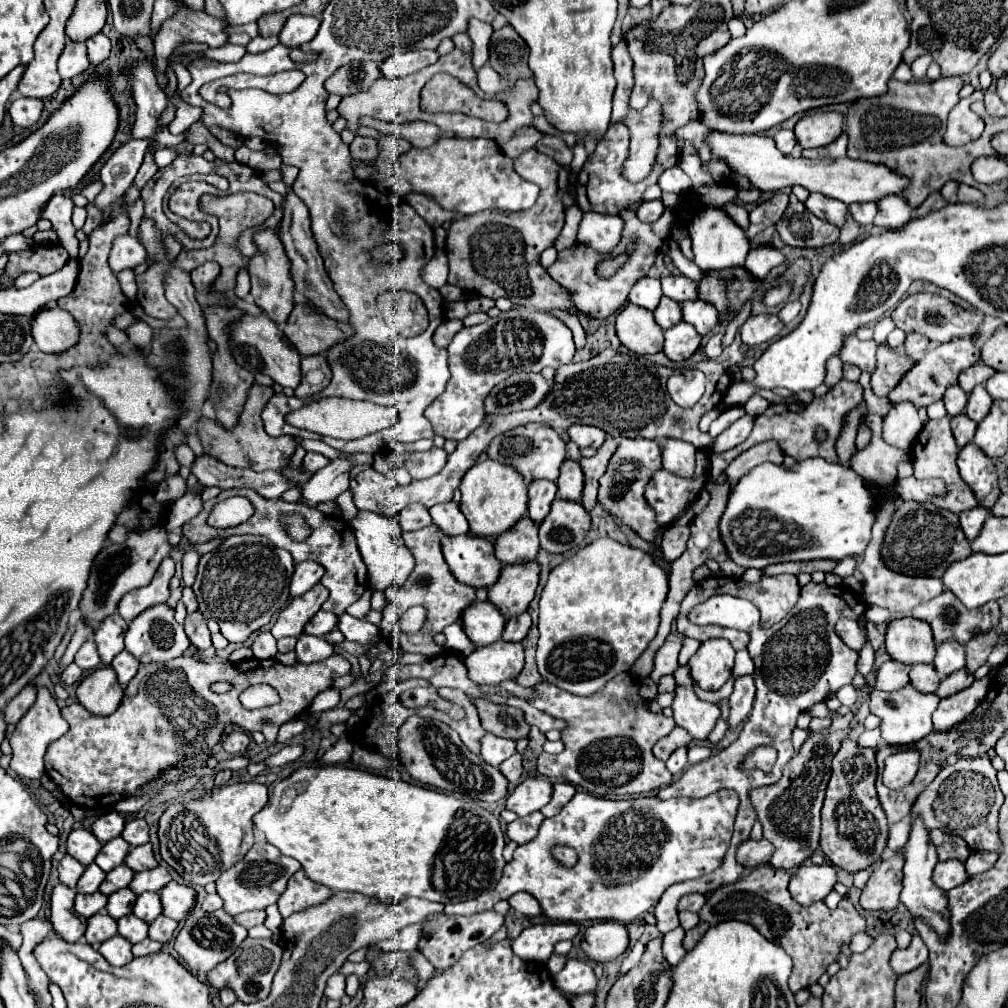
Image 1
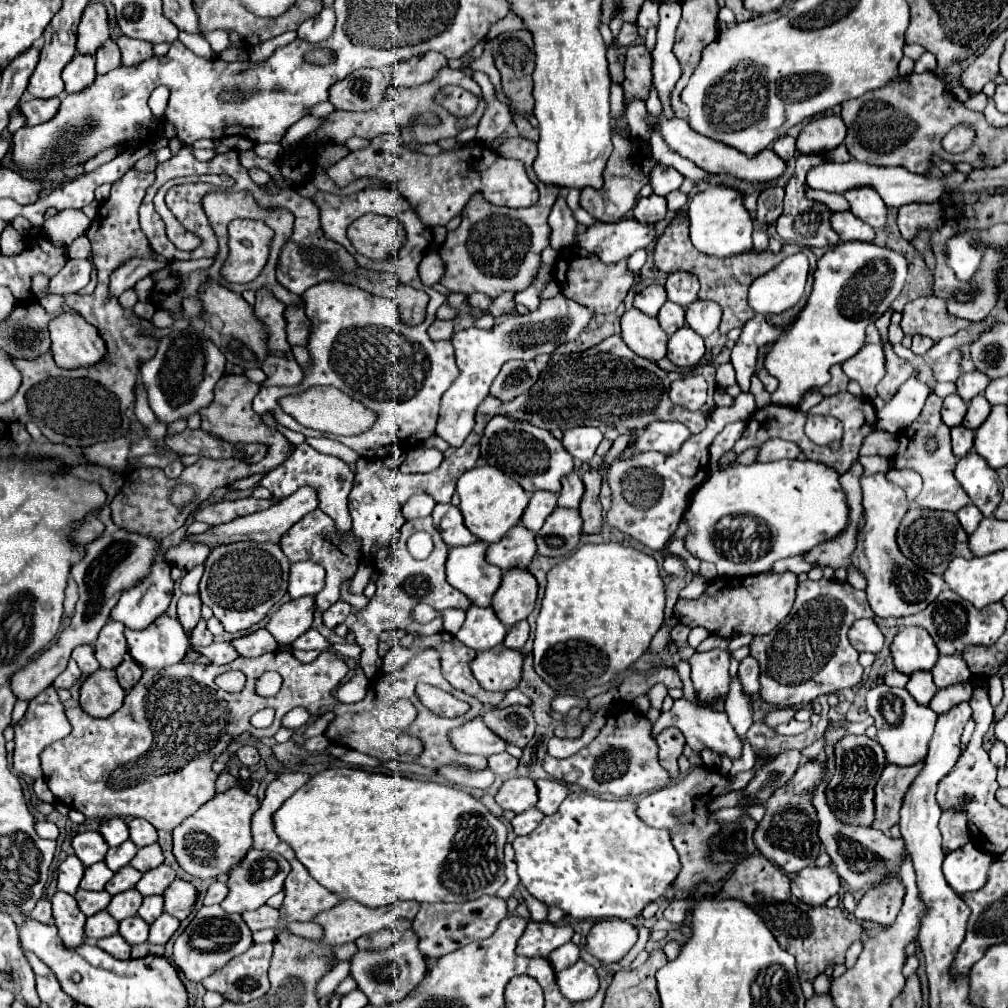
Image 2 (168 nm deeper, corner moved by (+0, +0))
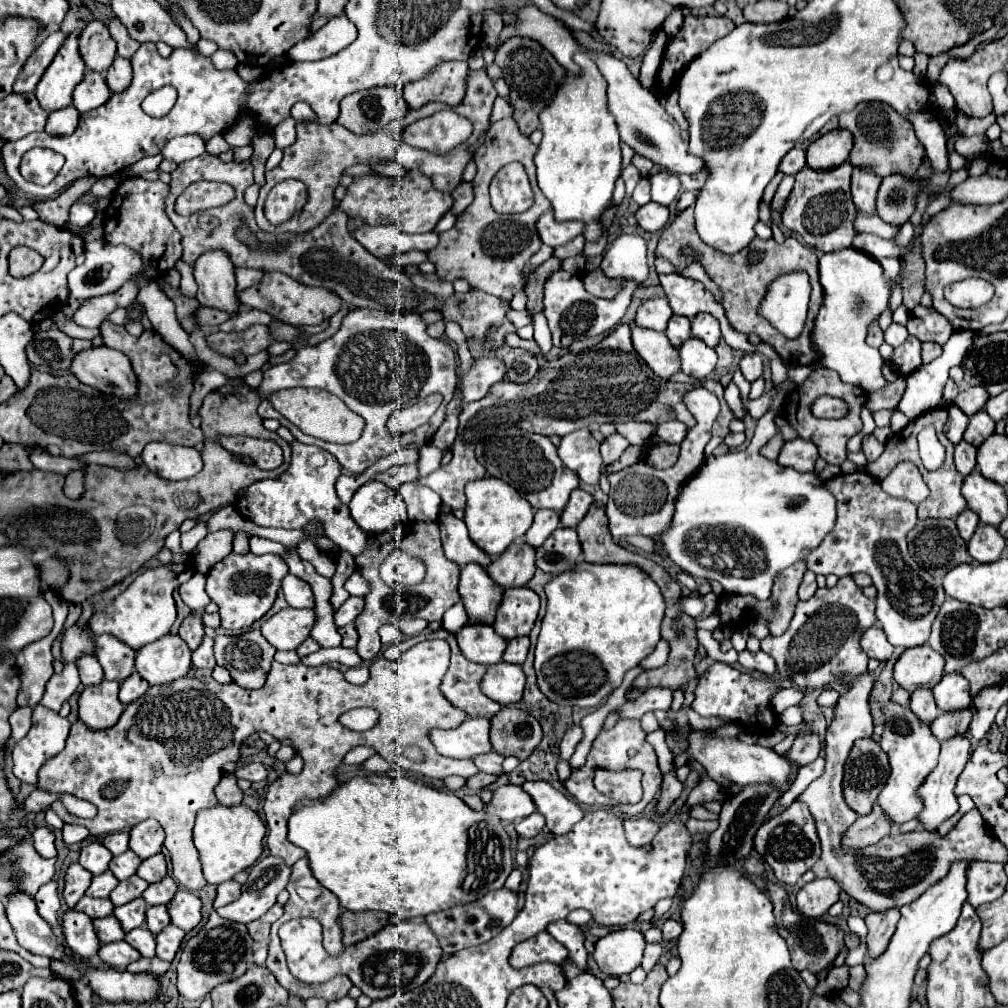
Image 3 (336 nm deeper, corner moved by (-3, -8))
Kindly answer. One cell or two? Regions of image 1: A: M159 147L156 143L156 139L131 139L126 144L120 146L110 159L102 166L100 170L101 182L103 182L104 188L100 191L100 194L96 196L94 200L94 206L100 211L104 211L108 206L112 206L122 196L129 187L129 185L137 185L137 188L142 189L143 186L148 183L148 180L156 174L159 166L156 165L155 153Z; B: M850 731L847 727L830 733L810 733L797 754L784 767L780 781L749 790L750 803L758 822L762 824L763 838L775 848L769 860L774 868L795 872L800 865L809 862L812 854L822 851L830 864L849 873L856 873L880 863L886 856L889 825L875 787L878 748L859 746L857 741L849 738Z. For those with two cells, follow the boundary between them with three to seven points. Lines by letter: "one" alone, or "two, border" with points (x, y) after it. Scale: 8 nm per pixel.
A: two, border (149, 139), (147, 150), (143, 155), (132, 183)
B: two, border (848, 738), (839, 744), (830, 764), (830, 777), (820, 809), (821, 850)

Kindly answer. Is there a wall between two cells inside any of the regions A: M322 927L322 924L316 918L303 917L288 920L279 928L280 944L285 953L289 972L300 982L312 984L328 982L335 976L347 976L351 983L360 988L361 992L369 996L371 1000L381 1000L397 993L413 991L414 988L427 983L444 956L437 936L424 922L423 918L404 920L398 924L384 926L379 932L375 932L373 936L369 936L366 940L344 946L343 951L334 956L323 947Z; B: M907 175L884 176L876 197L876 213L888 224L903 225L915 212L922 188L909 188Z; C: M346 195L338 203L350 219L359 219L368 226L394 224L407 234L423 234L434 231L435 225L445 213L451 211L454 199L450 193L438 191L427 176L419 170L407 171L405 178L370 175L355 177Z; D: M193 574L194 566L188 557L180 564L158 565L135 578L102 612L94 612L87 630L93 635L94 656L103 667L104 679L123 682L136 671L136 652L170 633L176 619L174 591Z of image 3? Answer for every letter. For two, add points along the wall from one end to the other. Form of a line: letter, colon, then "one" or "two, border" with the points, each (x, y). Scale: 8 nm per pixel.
A: one
B: one
C: one
D: two, border (93, 636), (105, 632), (110, 633), (126, 643), (135, 653)

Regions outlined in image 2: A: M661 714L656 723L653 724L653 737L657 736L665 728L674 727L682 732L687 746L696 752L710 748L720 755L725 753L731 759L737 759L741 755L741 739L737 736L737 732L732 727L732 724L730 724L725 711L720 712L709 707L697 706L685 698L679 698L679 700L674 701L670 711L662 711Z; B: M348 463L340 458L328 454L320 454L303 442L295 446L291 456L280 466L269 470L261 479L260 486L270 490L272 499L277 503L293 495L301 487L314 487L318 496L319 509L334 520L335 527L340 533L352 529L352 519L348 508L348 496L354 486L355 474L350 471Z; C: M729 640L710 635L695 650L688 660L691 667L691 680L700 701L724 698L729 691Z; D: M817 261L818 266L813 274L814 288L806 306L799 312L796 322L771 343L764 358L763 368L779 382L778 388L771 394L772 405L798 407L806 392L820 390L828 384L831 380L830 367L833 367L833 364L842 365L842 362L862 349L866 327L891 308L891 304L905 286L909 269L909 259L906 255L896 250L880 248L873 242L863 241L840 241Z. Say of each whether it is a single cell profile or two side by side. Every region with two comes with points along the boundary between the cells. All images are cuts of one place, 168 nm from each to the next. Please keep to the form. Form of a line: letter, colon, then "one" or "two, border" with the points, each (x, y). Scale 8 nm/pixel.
A: one
B: one
C: two, border (726, 649), (714, 647), (695, 652)
D: one

